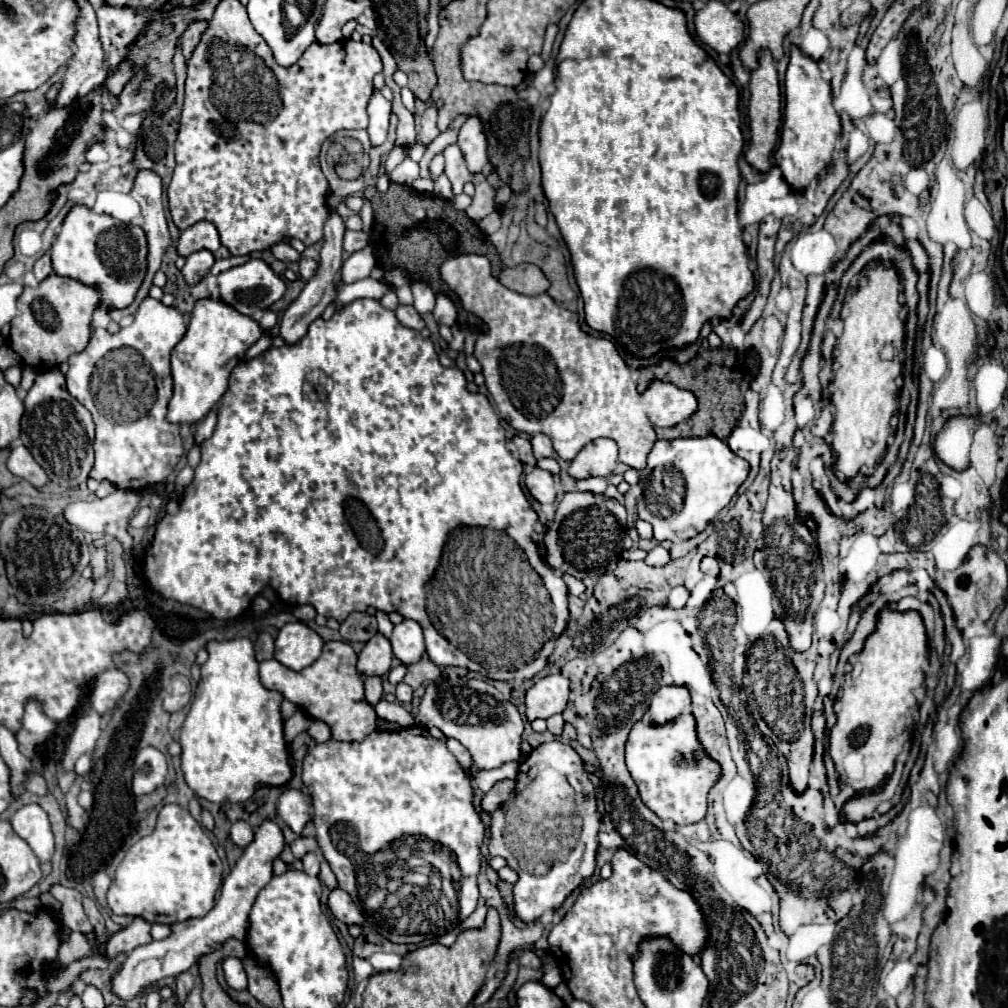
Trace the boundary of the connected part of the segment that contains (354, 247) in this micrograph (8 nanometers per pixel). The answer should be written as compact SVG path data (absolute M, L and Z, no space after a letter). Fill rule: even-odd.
M346 231L344 233L344 251L356 253L368 245L368 237L362 231Z

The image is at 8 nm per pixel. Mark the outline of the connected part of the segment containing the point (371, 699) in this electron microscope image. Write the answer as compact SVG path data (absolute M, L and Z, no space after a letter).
M368 677L364 681L364 697L368 705L376 705L380 701L380 679L378 677Z

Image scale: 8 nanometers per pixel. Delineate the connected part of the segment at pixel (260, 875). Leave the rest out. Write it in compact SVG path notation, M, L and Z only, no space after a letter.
M266 819L258 827L258 831L254 835L254 841L244 849L244 855L238 859L236 867L224 879L222 889L220 889L220 897L218 897L216 905L208 911L208 915L188 919L188 921L182 921L182 923L174 923L172 925L172 935L168 939L152 941L148 945L136 947L126 957L120 971L110 979L112 993L122 1001L132 1001L148 985L152 985L152 983L156 983L164 977L176 977L176 975L188 971L200 955L212 951L216 945L222 945L226 939L234 937L234 939L244 941L246 933L248 933L250 909L256 901L258 891L262 887L266 887L268 881L272 879L272 863L274 863L274 859L280 857L284 847L286 847L286 841L284 841L282 829L278 827L278 823L274 819Z

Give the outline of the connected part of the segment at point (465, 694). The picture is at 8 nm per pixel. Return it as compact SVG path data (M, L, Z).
M462 677L456 683L450 683L448 679L432 683L422 697L416 725L438 727L446 737L458 739L470 751L472 763L478 769L496 769L508 761L522 763L528 757L520 749L524 721L516 705L506 699L494 685L482 679Z

